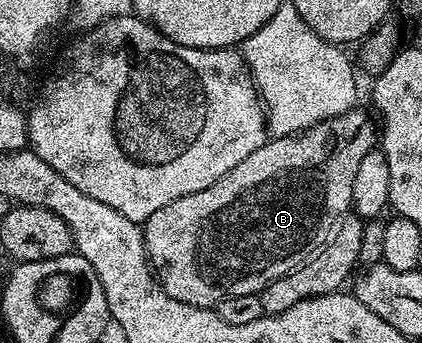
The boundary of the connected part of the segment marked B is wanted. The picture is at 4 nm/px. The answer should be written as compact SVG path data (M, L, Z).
M354 107L344 114L338 114L337 117L330 118L328 121L322 121L312 128L308 128L303 132L291 136L277 136L275 138L265 139L262 146L258 146L258 150L254 150L254 154L250 154L250 158L246 158L243 162L238 162L238 166L234 166L234 170L230 170L230 174L226 174L222 178L218 178L218 182L214 182L214 186L206 186L206 190L198 190L198 194L186 194L186 198L178 198L178 202L170 202L170 206L162 206L162 210L157 210L154 214L150 214L150 218L143 221L142 227L144 230L144 245L146 246L146 254L148 255L148 263L154 269L154 275L160 282L160 287L163 288L166 294L170 294L170 298L174 298L178 302L186 302L190 306L200 306L201 308L215 309L218 302L222 302L222 298L234 298L234 294L259 294L263 288L270 286L270 282L280 280L286 274L290 274L296 268L300 268L308 263L317 252L324 247L328 240L331 239L333 232L337 229L337 225L345 216L349 215L352 207L352 191L354 190L354 177L358 174L358 165L362 162L362 158L366 158L366 154L373 151L378 144L378 124L375 119L372 120L366 113L360 112L359 107Z

